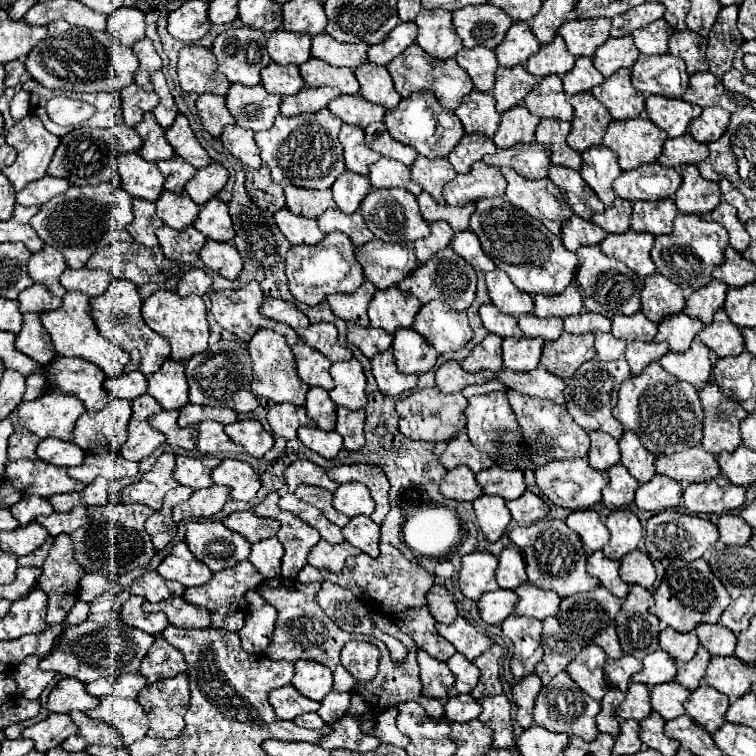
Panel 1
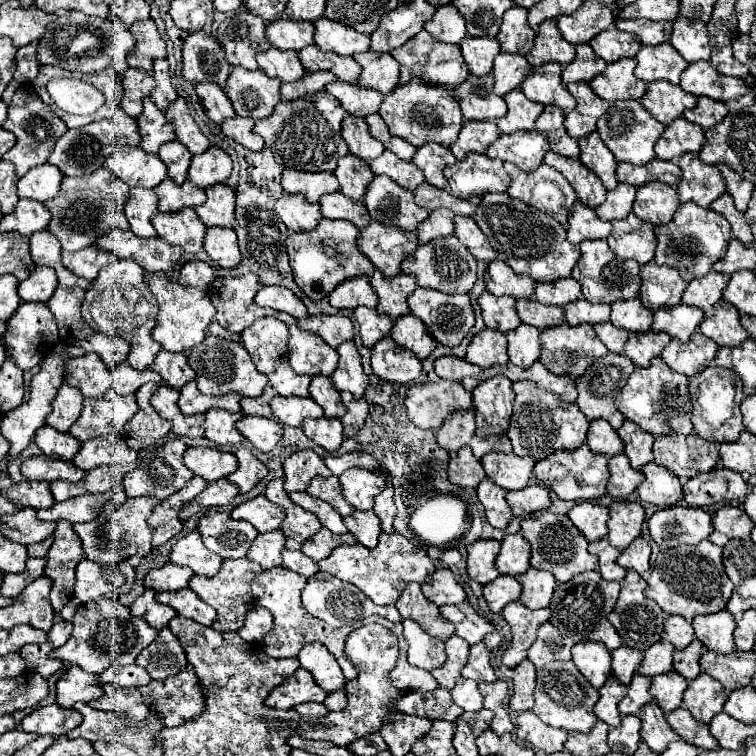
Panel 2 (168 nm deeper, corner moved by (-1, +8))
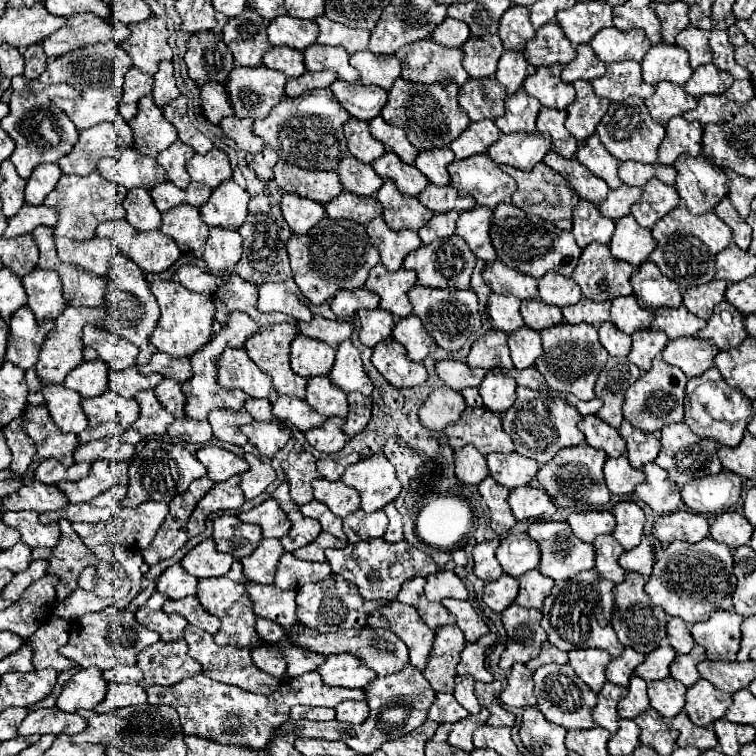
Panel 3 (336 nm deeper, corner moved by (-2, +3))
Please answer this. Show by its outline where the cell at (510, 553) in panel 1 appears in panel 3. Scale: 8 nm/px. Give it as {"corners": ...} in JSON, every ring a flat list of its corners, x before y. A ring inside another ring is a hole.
{"corners":[[510,533,498,547,496,557,504,573,520,577,530,569,536,569,540,563,540,547,528,533]]}

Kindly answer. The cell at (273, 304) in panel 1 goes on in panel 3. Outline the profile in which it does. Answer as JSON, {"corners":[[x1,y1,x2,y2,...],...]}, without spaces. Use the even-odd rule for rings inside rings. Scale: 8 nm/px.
{"corners":[[266,283,266,285,260,285,258,289,260,289,258,309,262,313,280,311,280,313,294,317,296,321,312,319,310,309,304,303,300,303,300,299,294,293,290,293,286,287,282,287,282,283]]}

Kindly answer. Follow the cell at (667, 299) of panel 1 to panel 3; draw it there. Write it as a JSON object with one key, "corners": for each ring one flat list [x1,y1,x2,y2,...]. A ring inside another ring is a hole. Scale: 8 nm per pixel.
{"corners":[[646,261,636,269,636,273,632,275,632,287,638,301,648,309,682,305,678,285,662,275,652,261]]}

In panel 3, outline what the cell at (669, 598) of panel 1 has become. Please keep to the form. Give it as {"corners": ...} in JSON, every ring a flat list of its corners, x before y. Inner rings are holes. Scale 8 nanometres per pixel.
{"corners":[[702,539,700,543,686,543,686,541,674,541,670,543,666,549,662,549,656,555,656,563,654,563,654,571,648,577,644,591,650,595,650,599,660,605,668,615,672,617,680,617,686,623,698,623,698,621,706,621,710,617,712,611,716,609,732,609,732,593,736,589,736,575,734,575,734,559,728,547,720,545,714,539]]}

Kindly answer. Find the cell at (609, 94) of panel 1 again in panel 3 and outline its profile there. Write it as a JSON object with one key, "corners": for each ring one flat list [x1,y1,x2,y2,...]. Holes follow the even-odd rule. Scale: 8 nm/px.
{"corners":[[636,61,608,63,606,73,598,79,592,79,592,87,600,97,606,97,608,101,624,101,630,95,648,99,654,95,654,87,644,83,640,63]]}

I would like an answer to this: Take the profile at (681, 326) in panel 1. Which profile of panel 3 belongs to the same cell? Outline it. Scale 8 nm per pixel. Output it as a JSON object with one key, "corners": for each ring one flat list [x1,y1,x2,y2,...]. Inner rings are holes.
{"corners":[[684,305,676,309,658,309,654,313,654,323,652,323,652,329,664,331,668,339,696,335,696,331,700,331,702,327,706,327,706,321,692,315]]}

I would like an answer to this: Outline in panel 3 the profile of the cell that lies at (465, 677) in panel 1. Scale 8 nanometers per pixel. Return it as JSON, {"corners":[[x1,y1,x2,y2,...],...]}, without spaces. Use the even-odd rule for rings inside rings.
{"corners":[[458,625,438,627,434,645,430,651,430,659,422,671,436,693,454,691,456,665,458,665,460,651,464,645,466,645,466,641,464,641,464,635,458,629]]}

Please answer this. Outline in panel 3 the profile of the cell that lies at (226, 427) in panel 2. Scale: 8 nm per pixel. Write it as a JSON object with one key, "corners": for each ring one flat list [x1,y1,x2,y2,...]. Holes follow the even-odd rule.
{"corners":[[214,409,208,415,208,421,214,429,214,437,232,445,244,445,248,439,242,435,240,425,250,423,252,417,246,411,234,411,234,409]]}

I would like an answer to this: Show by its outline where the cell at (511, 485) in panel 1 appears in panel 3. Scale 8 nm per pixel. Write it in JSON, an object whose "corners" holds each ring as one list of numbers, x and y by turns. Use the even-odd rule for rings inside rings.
{"corners":[[490,453,486,459,494,481,508,489,528,485,538,471,538,463,534,459,522,457,518,453]]}

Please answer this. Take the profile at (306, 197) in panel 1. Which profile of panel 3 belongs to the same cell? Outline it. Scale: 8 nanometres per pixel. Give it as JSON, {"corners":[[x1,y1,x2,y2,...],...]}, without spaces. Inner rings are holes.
{"corners":[[278,161,274,165,274,177,286,193,296,193,300,197,318,201,320,205,342,193,336,171,304,171,302,167]]}

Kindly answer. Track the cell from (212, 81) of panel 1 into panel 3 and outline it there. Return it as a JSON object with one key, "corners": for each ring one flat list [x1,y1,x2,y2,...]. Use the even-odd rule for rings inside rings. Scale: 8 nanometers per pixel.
{"corners":[[214,31,194,33,188,39,186,49,184,61,188,65,188,75,196,85,204,85,206,81,226,83,230,71,234,69,234,59,220,35]]}

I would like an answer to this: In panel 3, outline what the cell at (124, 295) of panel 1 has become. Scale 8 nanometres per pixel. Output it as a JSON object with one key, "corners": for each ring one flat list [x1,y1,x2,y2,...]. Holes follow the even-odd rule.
{"corners":[[118,249,114,251,114,255,110,259,108,277,110,277,110,285,108,285,108,291,106,291,106,297,108,297,106,307,110,307,110,325,108,325,108,329,112,333,120,335,122,339,132,341,140,349,138,363,136,363,136,367,140,367,154,353,154,349,148,347,150,345,148,337,150,337,150,333,156,327,158,317,160,317,160,309,158,309,156,297,150,291,150,285,148,285,148,281,144,277,144,271,138,265,134,265,130,259,126,259]]}

